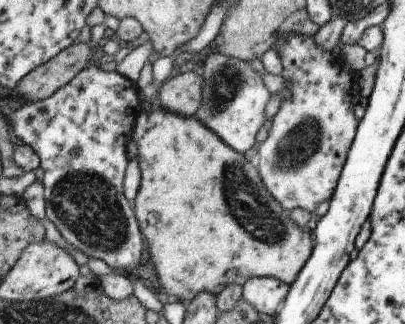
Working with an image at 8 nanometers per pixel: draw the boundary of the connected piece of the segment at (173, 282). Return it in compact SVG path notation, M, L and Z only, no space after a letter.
M150 101L150 103L152 107L148 112L140 111L138 114L138 118L134 122L134 130L132 130L131 139L136 142L138 164L142 172L142 182L140 182L140 188L138 188L138 194L132 202L132 206L135 208L140 234L144 235L146 238L144 240L148 242L150 260L157 275L160 289L168 295L176 296L176 299L188 305L202 292L204 294L210 292L210 294L218 296L228 284L244 286L248 280L255 277L276 278L285 284L292 284L312 254L312 248L314 248L312 233L308 230L300 230L294 224L294 220L290 218L290 214L276 202L276 198L272 198L270 192L266 190L258 170L256 170L254 161L250 162L246 158L246 154L235 152L230 146L224 144L212 130L208 130L194 115L180 116L180 114L174 114L174 112L160 108L156 101Z

